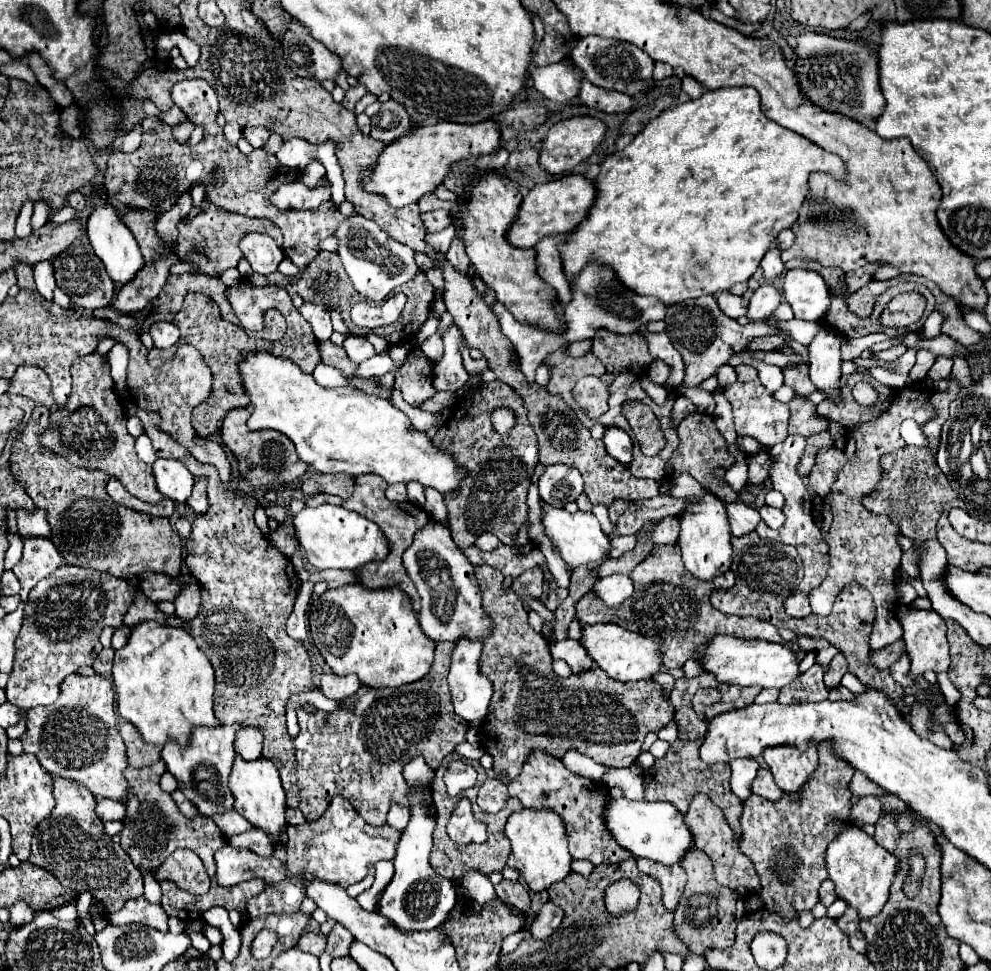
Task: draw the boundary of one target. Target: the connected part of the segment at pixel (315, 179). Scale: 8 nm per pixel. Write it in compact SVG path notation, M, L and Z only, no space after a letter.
M310 162L302 172L300 172L300 180L308 186L318 186L324 178L324 166L322 162Z

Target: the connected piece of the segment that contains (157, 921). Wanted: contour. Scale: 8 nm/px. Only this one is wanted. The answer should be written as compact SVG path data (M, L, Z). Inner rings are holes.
M144 896L136 898L134 902L126 902L122 910L110 914L110 922L116 926L144 924L160 932L168 932L168 914L162 910L160 904L150 904Z

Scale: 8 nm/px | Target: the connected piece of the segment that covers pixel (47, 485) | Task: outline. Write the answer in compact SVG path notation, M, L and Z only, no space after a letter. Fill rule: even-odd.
M46 406L34 408L28 426L22 430L22 440L12 448L12 470L34 504L48 510L52 542L62 552L66 564L94 568L126 580L138 580L144 572L164 572L170 578L180 576L182 538L172 528L170 520L142 514L126 506L114 506L104 490L110 478L108 474L76 468L40 446L38 436L48 428L48 414Z

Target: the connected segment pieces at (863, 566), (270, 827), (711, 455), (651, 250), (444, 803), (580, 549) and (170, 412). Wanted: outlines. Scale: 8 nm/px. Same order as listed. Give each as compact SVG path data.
M914 382L902 390L896 392L892 404L886 412L882 412L878 418L864 422L856 426L848 434L848 442L844 448L844 454L848 454L846 468L838 474L832 492L824 498L822 506L822 538L830 546L830 568L826 580L810 592L810 606L814 614L830 614L834 596L846 586L844 582L860 582L868 592L872 592L872 598L876 602L876 618L872 626L872 640L870 648L882 648L902 638L902 626L896 618L896 582L894 574L900 566L902 550L896 542L898 526L890 522L886 516L878 516L868 512L860 506L860 496L868 494L876 482L880 480L882 468L880 468L880 456L894 452L898 448L904 448L904 440L898 432L898 426L904 418L914 418L918 424L928 422L934 418L934 412L926 404L926 398L930 392L922 382Z
M236 754L232 772L230 772L230 790L234 794L234 810L242 814L248 822L252 822L256 828L266 830L274 842L278 842L278 836L282 830L286 830L286 820L284 820L284 810L286 810L286 800L284 800L284 788L280 782L278 768L274 766L272 760L260 756L258 760L244 760L240 754Z
M694 412L678 424L678 436L680 436L680 446L674 450L672 458L666 464L668 472L676 472L676 474L690 472L706 490L712 490L718 498L724 498L726 502L736 502L736 492L726 484L726 480L712 478L714 468L718 468L718 466L730 468L734 464L734 458L726 448L726 440L714 426L714 418L710 414Z
M751 86L708 90L700 98L688 100L688 102L684 102L680 106L674 106L674 108L668 108L658 118L650 120L646 124L646 128L622 152L614 152L612 156L608 156L602 162L602 170L600 170L600 174L594 182L596 190L598 190L598 196L596 196L596 204L592 206L592 212L588 214L588 218L584 222L580 222L580 226L574 232L568 234L568 240L558 246L558 250L564 258L564 272L568 274L568 280L578 270L582 270L582 264L586 264L594 256L600 262L606 262L606 264L614 266L618 278L622 278L622 282L630 290L634 290L636 294L642 294L642 296L656 296L664 304L676 304L676 302L688 300L688 298L698 298L698 296L704 296L704 294L724 292L736 282L746 282L756 272L756 268L760 266L760 260L764 258L764 254L774 246L776 236L782 230L792 228L798 222L800 206L804 206L804 202L810 196L810 184L808 184L810 174L812 172L824 172L824 174L830 174L834 180L846 180L846 176L848 176L848 170L846 170L844 162L838 156L828 154L826 150L822 150L820 146L816 146L814 142L802 138L796 132L790 132L782 126L776 126L774 122L770 122L770 124L768 122L770 120L760 110L758 92Z
M456 752L448 754L448 756L442 760L442 766L436 770L436 776L434 776L434 790L432 790L432 792L434 792L434 804L436 804L436 808L438 808L438 820L436 820L436 828L434 828L434 852L430 854L430 864L432 864L432 868L434 868L440 876L452 878L452 882L460 884L462 876L464 876L468 870L478 870L478 872L482 872L482 874L488 876L488 874L492 874L492 872L502 872L502 870L506 868L506 862L508 862L508 856L510 856L510 842L508 842L508 838L504 836L504 824L506 824L506 818L510 816L510 812L522 808L522 804L518 802L518 798L508 798L506 806L504 806L504 808L492 818L492 822L489 823L488 840L486 840L484 844L456 844L456 842L452 842L450 836L448 836L448 832L446 832L446 822L448 822L448 818L450 818L450 814L452 814L456 802L454 802L452 798L448 798L446 786L444 786L444 782L442 782L442 774L444 774L444 770L446 770L446 764L452 762L452 760L462 760L462 756L456 754Z
M542 502L542 510L544 510L544 516L542 516L544 532L546 532L546 536L550 536L554 540L554 546L560 550L560 556L570 566L570 570L574 570L578 566L586 566L590 562L602 562L604 558L610 556L610 550L612 550L610 538L600 530L598 520L592 512L578 510L578 512L570 514L562 508L552 508L544 502Z
M114 324L114 338L130 348L128 386L130 386L130 392L134 394L136 404L144 410L158 412L162 416L162 422L160 422L162 430L166 430L176 442L186 446L198 462L216 466L220 480L224 484L228 484L228 478L226 478L226 476L230 476L230 470L226 470L226 468L230 468L228 454L224 452L224 448L218 442L214 442L210 438L200 438L190 424L190 414L192 414L194 406L198 406L202 400L206 400L210 396L210 386L212 386L212 372L206 366L202 354L192 344L182 344L182 346L178 346L174 358L170 362L162 364L160 368L150 368L146 362L148 350L140 342L138 334L132 334L132 332L124 330L122 326Z

